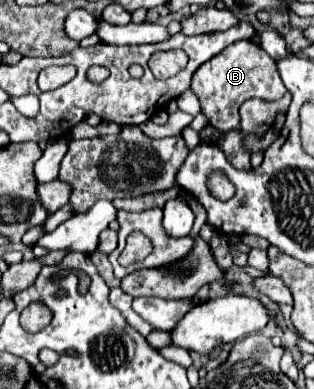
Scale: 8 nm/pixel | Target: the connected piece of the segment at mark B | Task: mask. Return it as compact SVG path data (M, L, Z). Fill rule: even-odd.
M240 40L232 46L224 48L212 62L204 62L200 70L192 76L194 94L200 98L202 112L208 116L210 124L220 132L230 132L240 126L238 108L244 100L264 98L264 100L280 100L286 94L286 86L278 74L274 58L270 58L260 46L252 40Z

